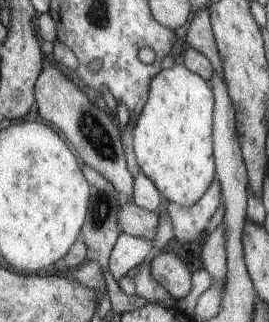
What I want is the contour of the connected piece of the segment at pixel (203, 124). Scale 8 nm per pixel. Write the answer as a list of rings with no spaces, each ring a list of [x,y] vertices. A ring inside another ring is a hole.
[[[173,64],[168,69],[162,69],[157,72],[157,75],[153,76],[153,79],[149,82],[148,94],[137,119],[134,121],[133,128],[133,141],[132,147],[135,154],[136,163],[141,169],[141,173],[153,183],[157,188],[161,199],[166,199],[167,202],[173,202],[183,207],[192,206],[208,189],[209,184],[215,179],[214,175],[214,157],[212,154],[212,107],[213,96],[211,85],[208,81],[205,81],[202,77],[199,77],[196,73],[191,73],[188,69],[185,69],[184,65]]]

